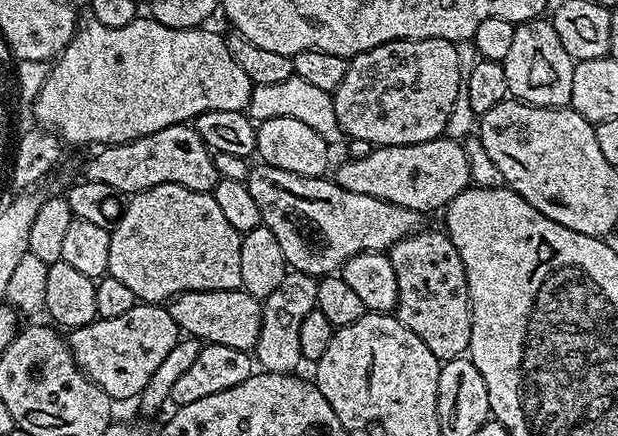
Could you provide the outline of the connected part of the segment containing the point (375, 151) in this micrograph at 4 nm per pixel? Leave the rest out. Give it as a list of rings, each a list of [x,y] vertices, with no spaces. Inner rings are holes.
[[[439,137],[416,145],[375,147],[367,155],[350,159],[333,168],[332,178],[348,193],[364,193],[419,213],[441,212],[461,191],[471,186],[470,161],[457,139]]]

